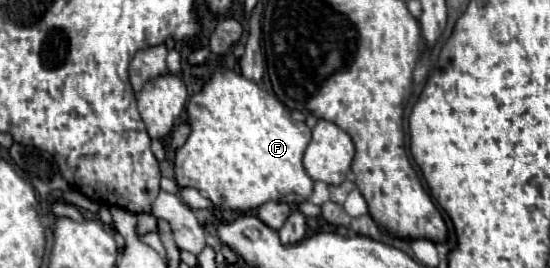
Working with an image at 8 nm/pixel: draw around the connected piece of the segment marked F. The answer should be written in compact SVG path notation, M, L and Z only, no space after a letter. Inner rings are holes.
M217 69L187 103L191 133L175 155L179 187L193 187L215 207L239 213L255 211L267 201L303 203L313 193L313 181L303 169L303 151L311 129L291 119L289 109L253 81L231 69Z

